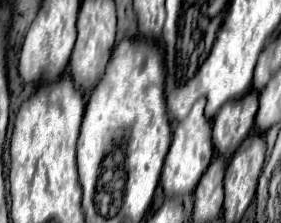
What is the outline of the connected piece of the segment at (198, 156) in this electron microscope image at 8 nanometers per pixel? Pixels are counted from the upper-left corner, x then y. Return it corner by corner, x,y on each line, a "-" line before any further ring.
201,96
191,112
187,114
187,118
179,120
175,124
173,130
173,142
169,146
165,164
163,164
163,172
161,172
161,186
165,196
185,196
185,194
193,194
201,174
205,172
205,168
209,166
211,158
213,158
213,142
211,142
211,120
207,120
203,116
203,108
205,108
205,98

